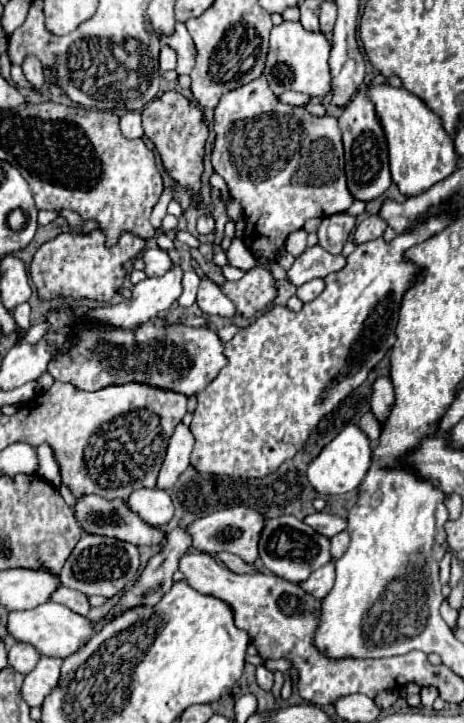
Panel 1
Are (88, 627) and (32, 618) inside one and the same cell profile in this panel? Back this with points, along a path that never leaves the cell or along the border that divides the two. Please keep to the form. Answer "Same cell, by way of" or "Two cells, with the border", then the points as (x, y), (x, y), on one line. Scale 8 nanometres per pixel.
Same cell, by way of (60, 621)

